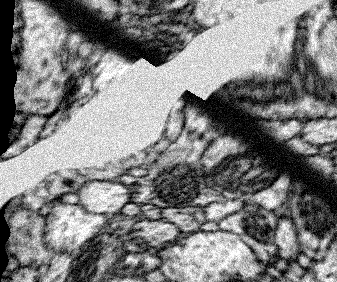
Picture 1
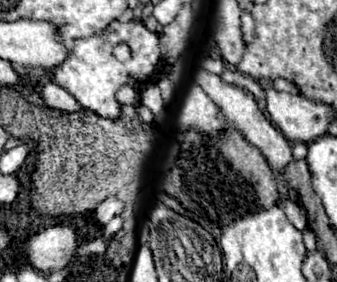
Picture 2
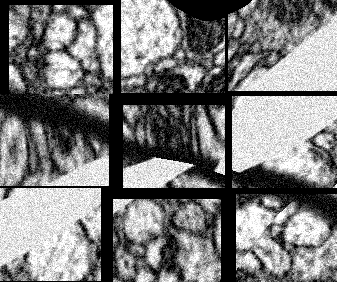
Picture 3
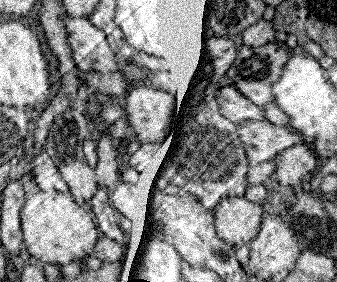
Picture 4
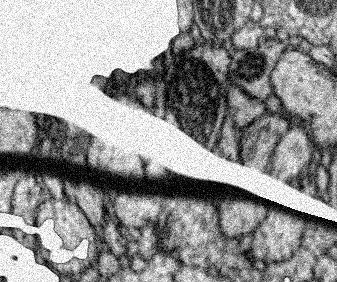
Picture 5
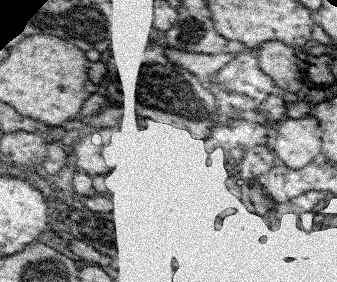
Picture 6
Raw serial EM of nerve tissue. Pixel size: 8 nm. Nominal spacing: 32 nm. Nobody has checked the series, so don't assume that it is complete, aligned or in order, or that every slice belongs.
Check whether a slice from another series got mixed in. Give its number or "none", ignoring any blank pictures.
2

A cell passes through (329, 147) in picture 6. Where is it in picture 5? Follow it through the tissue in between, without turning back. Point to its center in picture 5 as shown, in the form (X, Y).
(277, 238)

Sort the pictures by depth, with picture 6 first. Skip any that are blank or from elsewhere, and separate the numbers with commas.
6, 3, 5, 1, 4

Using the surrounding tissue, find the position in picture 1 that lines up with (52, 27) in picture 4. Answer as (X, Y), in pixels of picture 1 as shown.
(297, 104)

